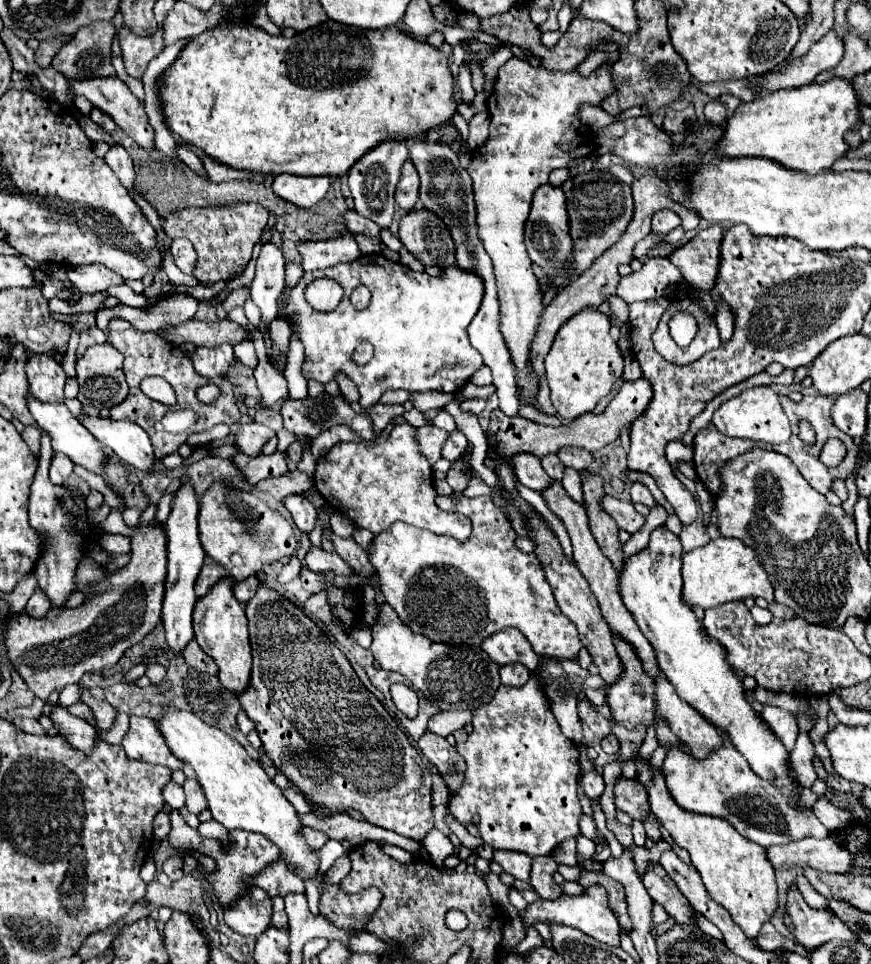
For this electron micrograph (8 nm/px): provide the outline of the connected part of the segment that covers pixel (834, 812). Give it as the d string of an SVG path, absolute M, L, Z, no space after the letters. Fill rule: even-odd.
M824 796L812 806L816 818L832 832L832 830L840 830L840 828L846 828L850 822L852 822L852 816L848 810L842 810L842 808L836 808L834 804L830 804Z

